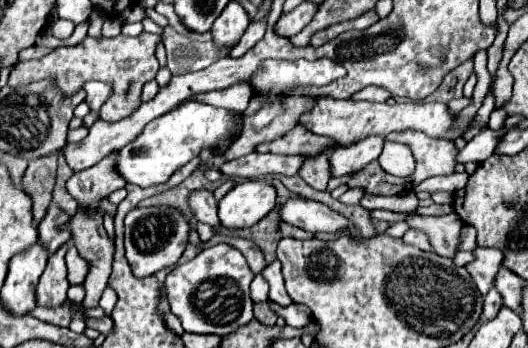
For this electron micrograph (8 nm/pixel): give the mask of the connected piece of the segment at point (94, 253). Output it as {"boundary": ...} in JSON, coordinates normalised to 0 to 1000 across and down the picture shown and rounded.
{"boundary":[[[148,601],[144,618],[117,652],[121,664],[129,664],[136,675],[136,698],[148,710],[148,727],[170,756],[170,779],[163,790],[159,825],[163,825],[163,853],[159,853],[159,888],[178,888],[186,876],[186,859],[208,802],[212,784],[212,733],[216,733],[216,698],[205,687],[197,647],[193,647],[197,612],[186,606],[167,606],[167,601]]]}

